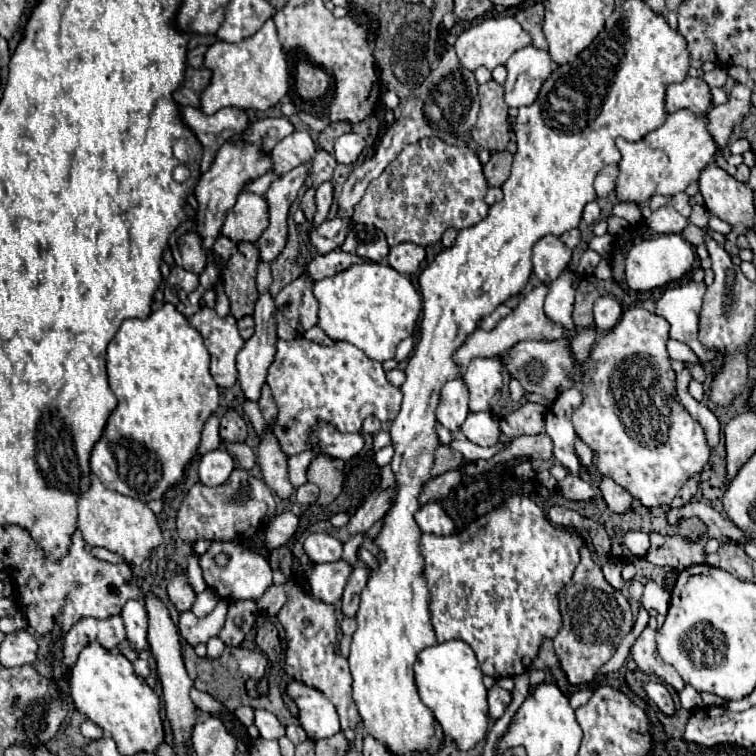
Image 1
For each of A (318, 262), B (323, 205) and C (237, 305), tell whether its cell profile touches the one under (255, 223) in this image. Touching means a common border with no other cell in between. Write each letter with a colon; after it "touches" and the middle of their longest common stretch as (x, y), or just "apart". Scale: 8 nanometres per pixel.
A: apart
B: apart
C: touches (245, 241)

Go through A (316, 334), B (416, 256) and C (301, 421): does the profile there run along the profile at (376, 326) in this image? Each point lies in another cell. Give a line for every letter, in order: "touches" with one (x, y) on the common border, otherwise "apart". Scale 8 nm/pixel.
A: touches (325, 333)
B: touches (395, 269)
C: touches (359, 349)

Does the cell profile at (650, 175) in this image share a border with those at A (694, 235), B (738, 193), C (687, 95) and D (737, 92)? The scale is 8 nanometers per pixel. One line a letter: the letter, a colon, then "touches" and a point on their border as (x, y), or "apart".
A: apart
B: touches (703, 169)
C: touches (687, 109)
D: touches (711, 133)

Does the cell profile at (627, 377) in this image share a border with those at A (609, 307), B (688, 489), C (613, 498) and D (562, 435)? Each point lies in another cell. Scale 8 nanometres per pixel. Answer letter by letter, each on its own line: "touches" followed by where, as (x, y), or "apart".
A: touches (618, 320)
B: touches (680, 489)
C: touches (619, 485)
D: touches (575, 409)

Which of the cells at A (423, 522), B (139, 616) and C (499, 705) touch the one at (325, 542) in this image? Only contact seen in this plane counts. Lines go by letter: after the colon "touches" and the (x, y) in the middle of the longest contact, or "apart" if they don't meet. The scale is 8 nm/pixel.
A: apart
B: apart
C: apart

